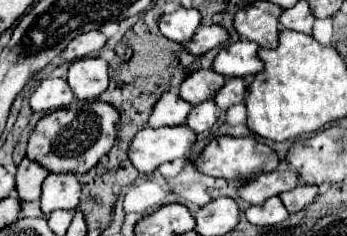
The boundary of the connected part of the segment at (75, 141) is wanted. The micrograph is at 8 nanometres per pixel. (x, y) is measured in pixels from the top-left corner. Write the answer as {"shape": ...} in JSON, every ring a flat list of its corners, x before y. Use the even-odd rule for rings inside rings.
{"shape":[[75,101,57,113,49,113,33,129,27,157,47,167,51,173,85,173,93,169,113,147,117,135,117,109,101,101]]}

